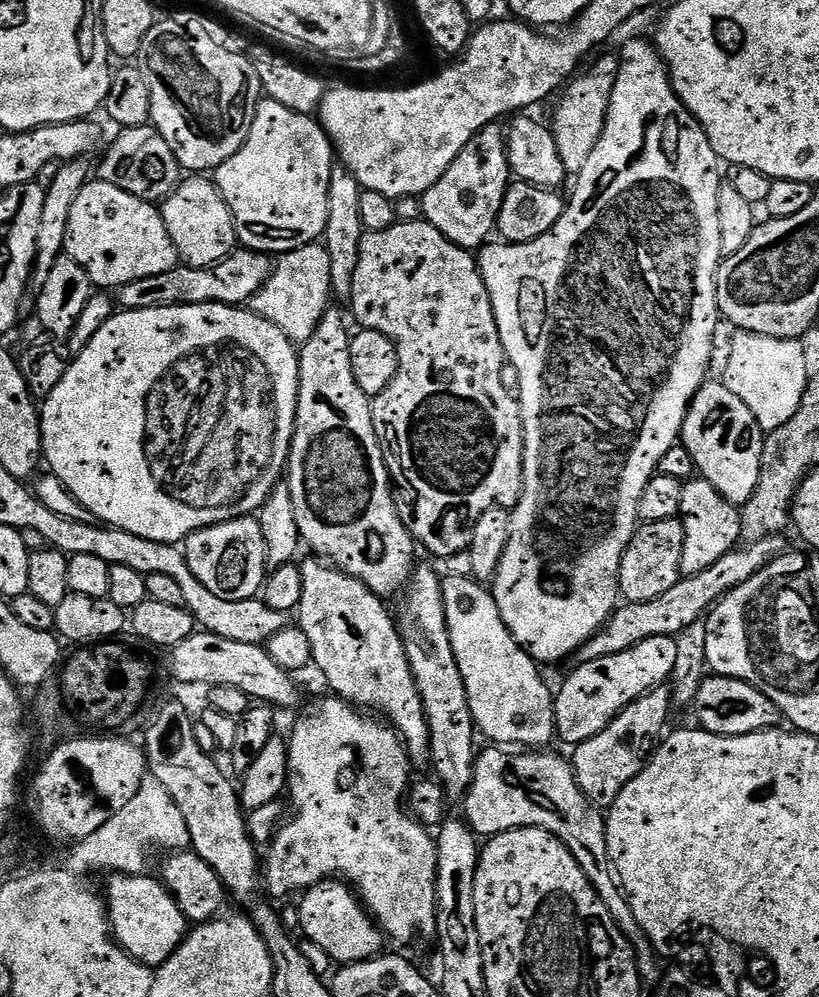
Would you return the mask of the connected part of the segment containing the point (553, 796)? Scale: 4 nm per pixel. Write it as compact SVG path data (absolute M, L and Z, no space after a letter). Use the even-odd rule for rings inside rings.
M488 746L485 751L483 749L477 755L475 776L462 800L463 819L480 838L491 838L515 828L545 828L554 833L570 850L570 854L574 854L598 898L606 902L610 914L616 918L616 924L632 943L641 981L659 981L662 971L660 960L656 957L657 949L640 929L640 923L630 910L630 902L620 878L612 867L610 846L606 842L608 821L605 813L586 799L577 783L571 761L566 756L548 751L552 750L510 751L498 746Z

